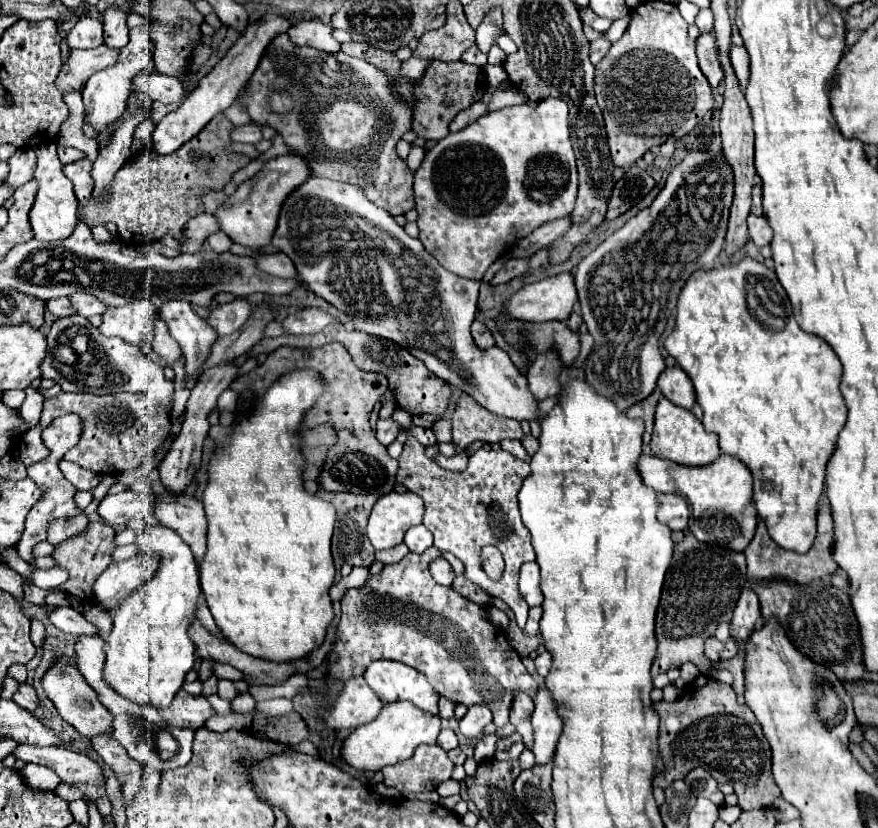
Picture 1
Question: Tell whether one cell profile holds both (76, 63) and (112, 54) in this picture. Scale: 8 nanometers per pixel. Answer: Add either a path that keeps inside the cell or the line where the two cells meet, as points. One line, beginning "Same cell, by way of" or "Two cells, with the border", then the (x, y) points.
Same cell, by way of (90, 61)

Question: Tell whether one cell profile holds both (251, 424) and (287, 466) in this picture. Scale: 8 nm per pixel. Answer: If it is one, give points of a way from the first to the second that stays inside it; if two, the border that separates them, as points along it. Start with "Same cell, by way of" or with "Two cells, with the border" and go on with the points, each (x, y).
Same cell, by way of (271, 440)

